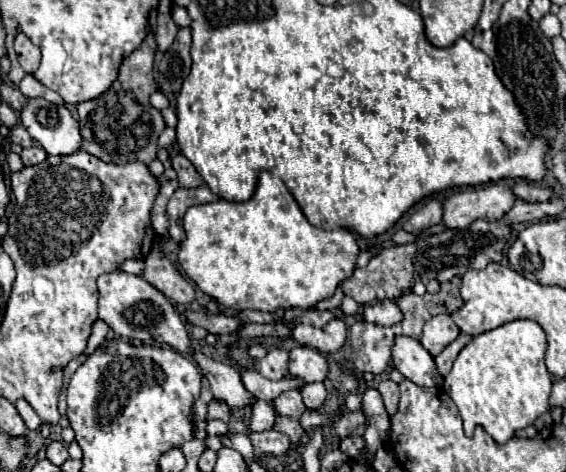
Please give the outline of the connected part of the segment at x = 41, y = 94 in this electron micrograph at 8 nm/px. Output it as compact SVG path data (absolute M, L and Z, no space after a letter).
M26 76L26 78L22 78L22 82L18 84L18 88L20 88L20 92L24 94L24 96L28 96L28 98L44 98L44 100L48 100L48 102L52 102L52 104L56 104L56 106L60 106L60 104L64 104L64 100L60 98L60 94L56 94L54 90L50 90L50 88L46 88L42 82L38 82L34 76Z

